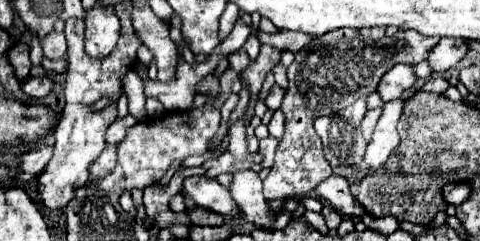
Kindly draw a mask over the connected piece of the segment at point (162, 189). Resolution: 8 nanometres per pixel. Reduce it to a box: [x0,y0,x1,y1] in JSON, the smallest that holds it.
[144,166,204,218]

